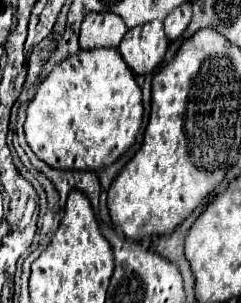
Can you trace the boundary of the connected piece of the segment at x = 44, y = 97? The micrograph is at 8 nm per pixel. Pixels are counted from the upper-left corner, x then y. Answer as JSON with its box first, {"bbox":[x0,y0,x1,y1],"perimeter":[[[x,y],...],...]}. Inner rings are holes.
{"bbox":[24,49,144,171],"perimeter":[[[94,49],[78,51],[70,55],[40,83],[34,99],[26,109],[24,133],[30,149],[38,159],[54,169],[80,169],[80,171],[100,171],[112,165],[132,143],[140,131],[144,117],[142,91],[134,79],[130,67],[118,55],[118,49]]]}

